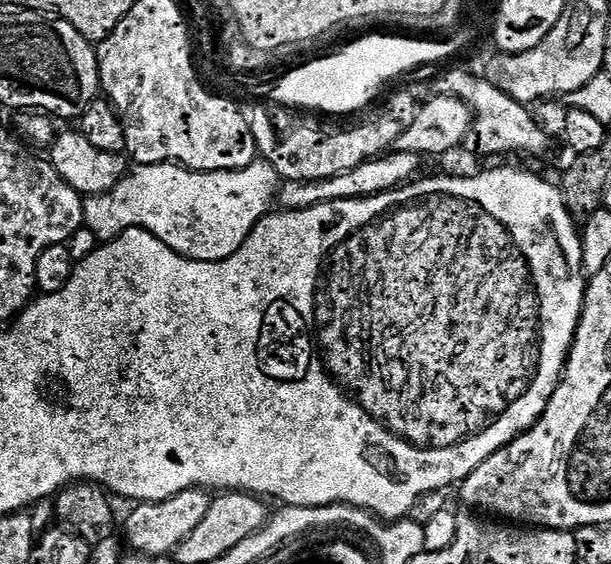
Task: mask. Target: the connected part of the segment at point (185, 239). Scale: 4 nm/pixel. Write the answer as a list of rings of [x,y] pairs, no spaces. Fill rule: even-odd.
[[[257,161],[242,171],[189,171],[177,163],[141,163],[131,169],[133,171],[107,193],[84,199],[85,228],[100,243],[108,243],[126,229],[144,227],[183,259],[196,259],[200,263],[220,263],[234,254],[257,223],[269,214],[271,207],[268,206],[277,202],[282,184],[280,175],[265,161]]]

